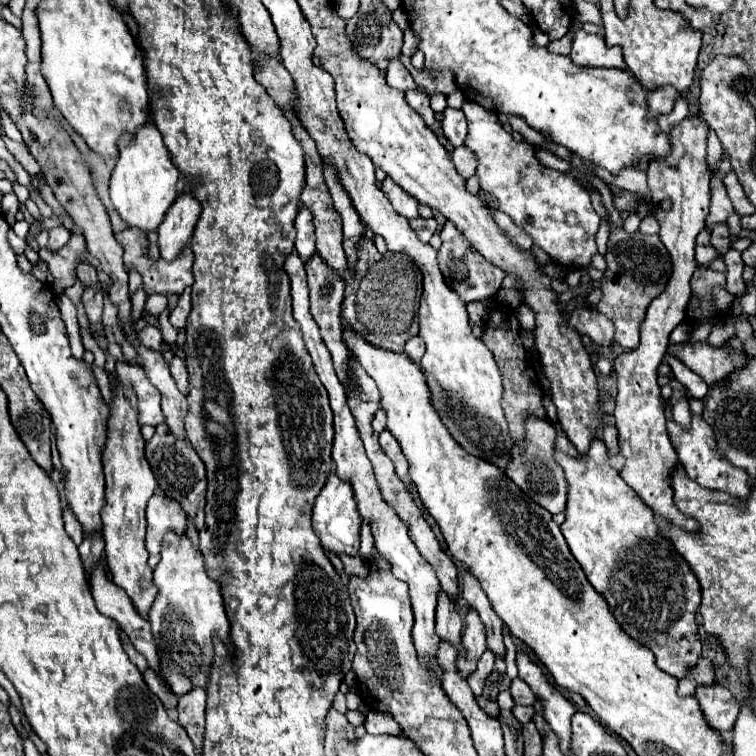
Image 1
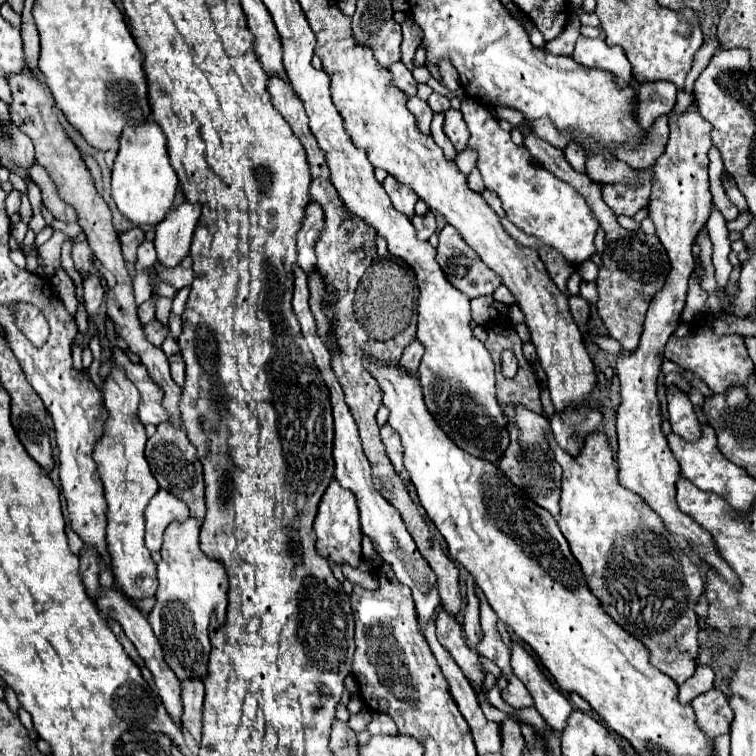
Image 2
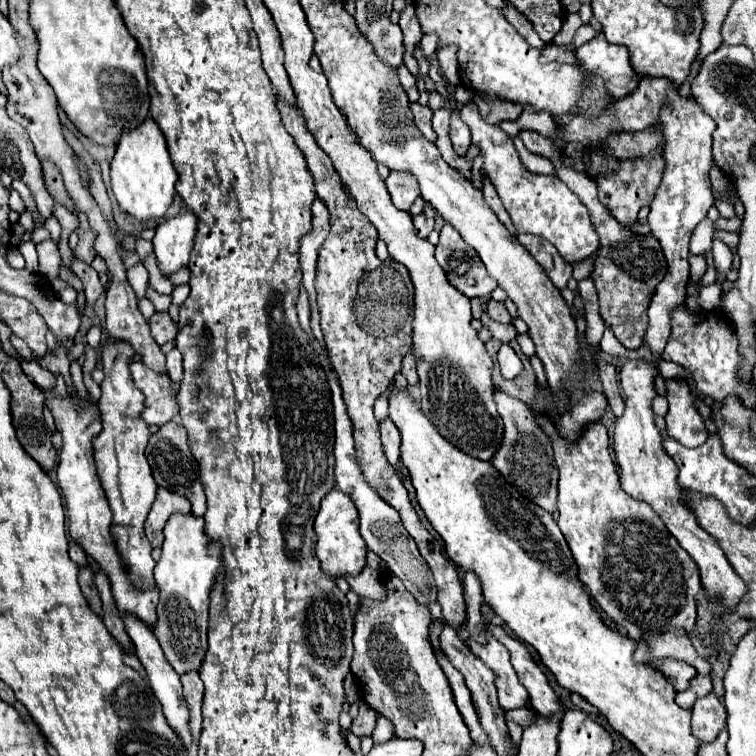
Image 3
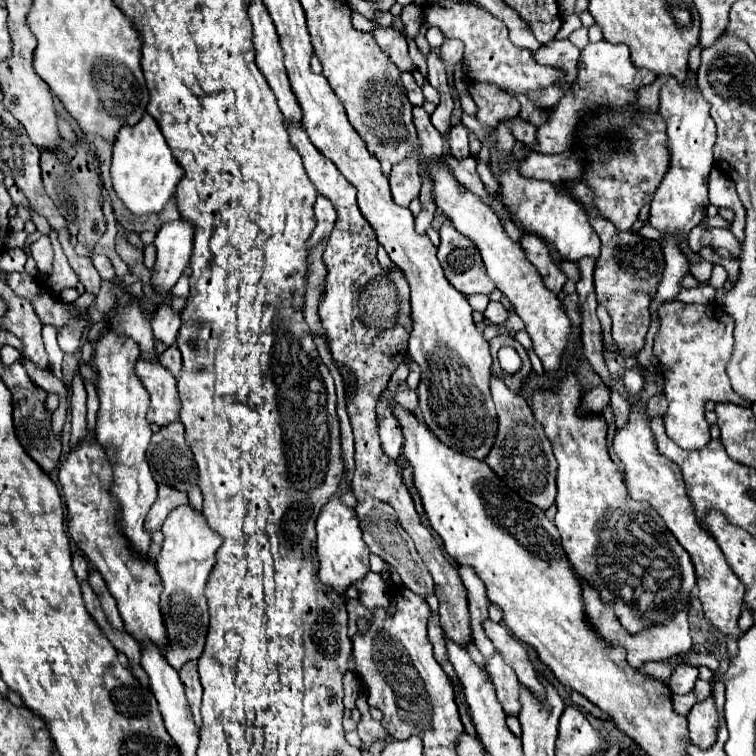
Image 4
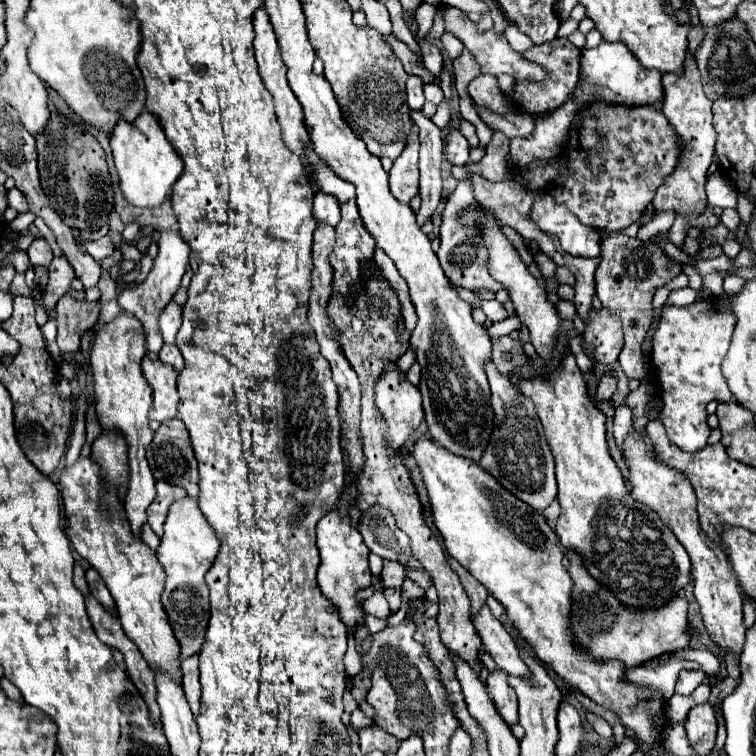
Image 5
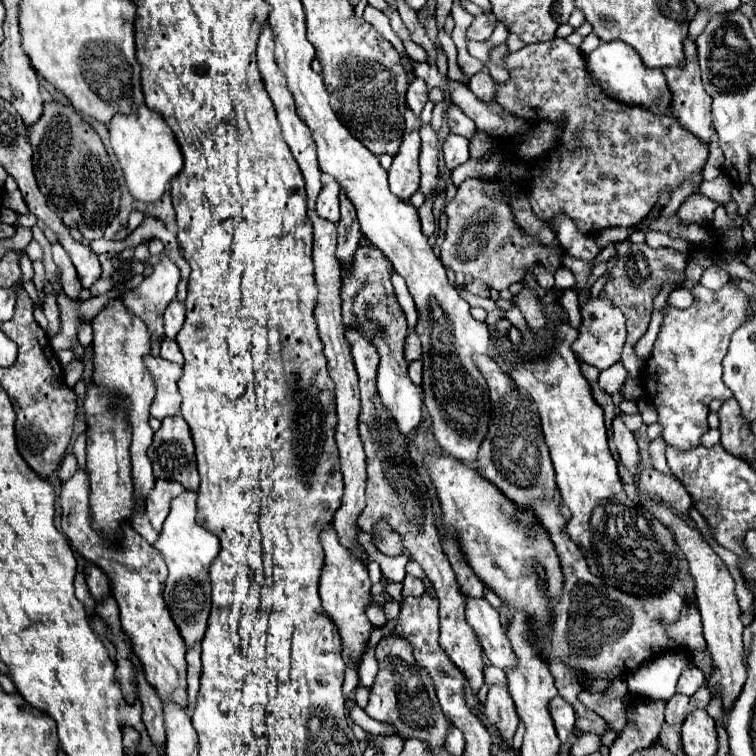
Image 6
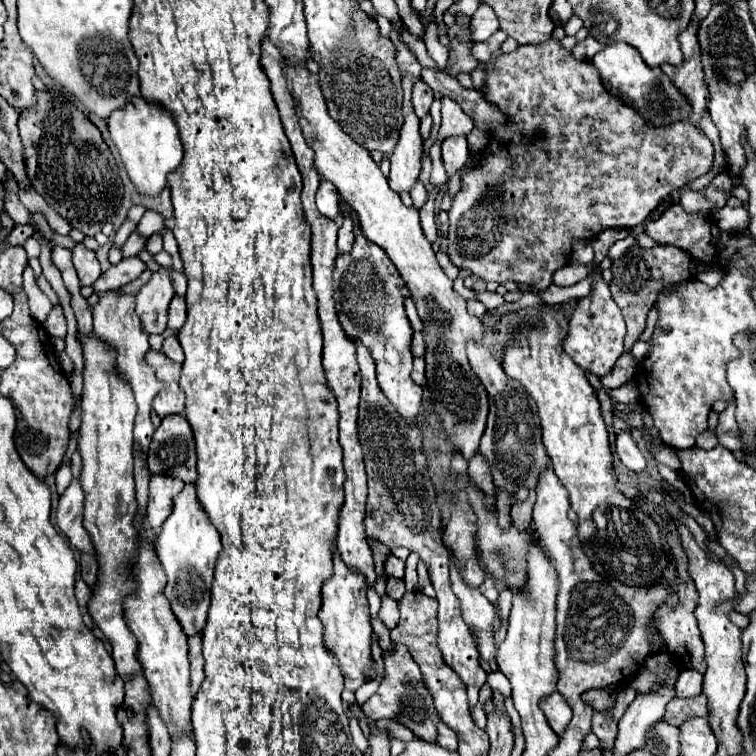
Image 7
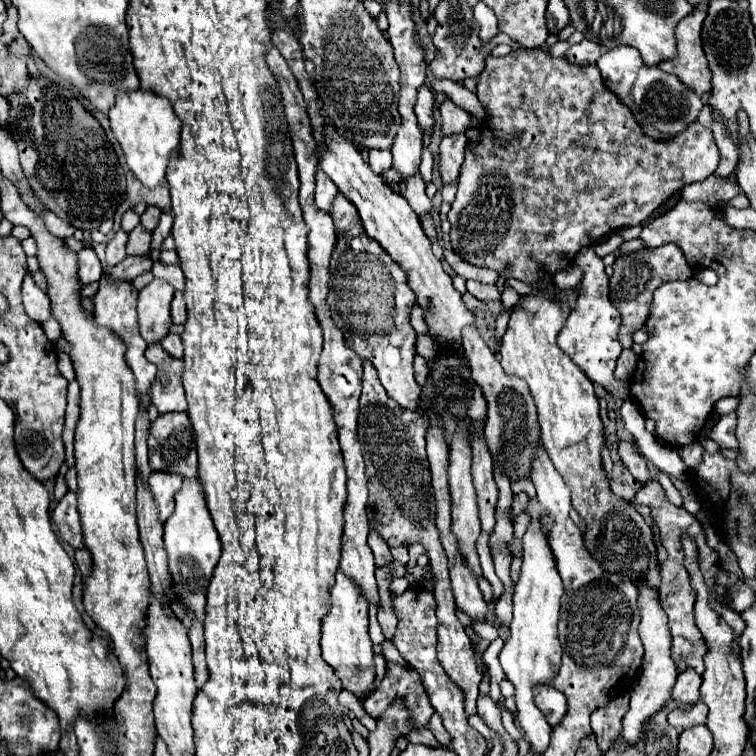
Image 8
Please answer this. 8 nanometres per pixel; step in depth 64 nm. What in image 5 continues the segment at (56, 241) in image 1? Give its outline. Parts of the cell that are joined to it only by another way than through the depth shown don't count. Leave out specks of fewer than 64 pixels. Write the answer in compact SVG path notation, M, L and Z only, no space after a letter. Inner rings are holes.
M36 238L36 240L30 244L28 256L30 256L32 266L38 266L38 264L40 264L40 266L50 266L50 262L52 262L52 250L50 250L48 242L42 240L42 238Z

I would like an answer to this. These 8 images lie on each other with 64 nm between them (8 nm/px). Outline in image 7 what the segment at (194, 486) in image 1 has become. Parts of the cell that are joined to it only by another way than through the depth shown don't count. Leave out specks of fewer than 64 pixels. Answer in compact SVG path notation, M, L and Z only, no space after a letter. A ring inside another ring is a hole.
M182 414L162 418L150 442L148 468L152 474L174 476L182 482L196 480L194 436L188 420Z

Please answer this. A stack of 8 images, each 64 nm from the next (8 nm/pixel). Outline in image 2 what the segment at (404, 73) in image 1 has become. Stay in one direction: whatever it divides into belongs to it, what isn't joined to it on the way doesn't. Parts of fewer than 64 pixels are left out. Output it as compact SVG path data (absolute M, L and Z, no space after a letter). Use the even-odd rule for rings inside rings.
M402 62L392 64L390 66L390 72L394 74L394 82L408 94L408 98L416 96L416 80L412 78L412 72Z

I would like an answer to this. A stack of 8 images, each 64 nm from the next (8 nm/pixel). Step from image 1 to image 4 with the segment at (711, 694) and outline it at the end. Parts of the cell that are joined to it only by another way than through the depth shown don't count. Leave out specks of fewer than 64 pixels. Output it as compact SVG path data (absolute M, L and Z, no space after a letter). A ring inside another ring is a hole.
M710 696L708 700L694 704L686 718L688 718L690 742L702 750L710 748L716 742L718 732L718 712L714 706L714 698Z

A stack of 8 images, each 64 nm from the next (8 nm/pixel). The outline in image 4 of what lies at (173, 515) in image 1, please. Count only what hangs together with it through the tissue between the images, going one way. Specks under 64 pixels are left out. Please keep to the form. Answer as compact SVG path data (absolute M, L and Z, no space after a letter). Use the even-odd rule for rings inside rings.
M160 484L158 486L158 500L152 504L150 512L148 512L148 518L146 518L146 532L150 534L150 538L158 544L162 544L162 524L166 520L166 516L172 512L172 508L180 506L180 504L186 504L188 502L188 496L176 488L170 488L170 486L164 486Z

